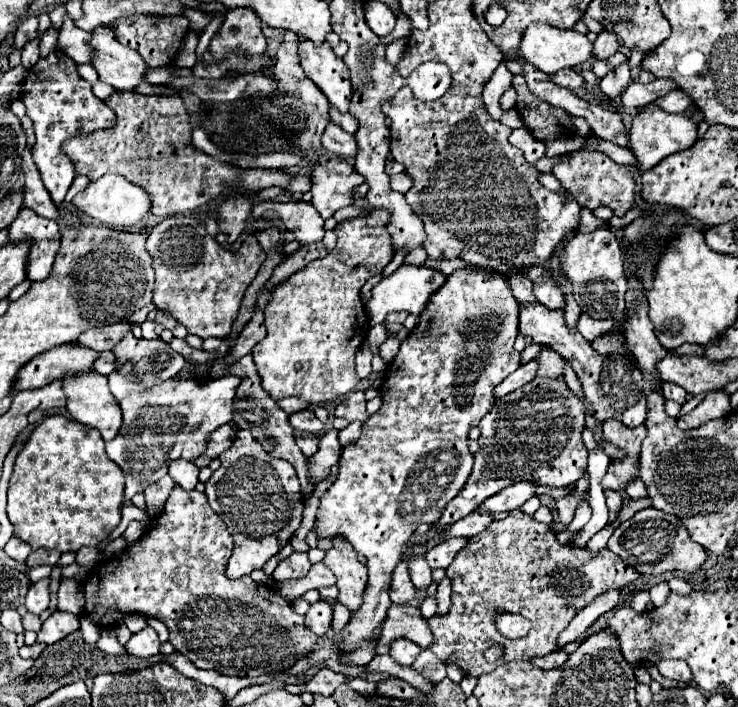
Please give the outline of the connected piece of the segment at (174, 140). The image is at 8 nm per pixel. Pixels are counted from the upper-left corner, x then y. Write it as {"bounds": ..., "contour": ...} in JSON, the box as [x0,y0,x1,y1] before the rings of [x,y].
{"bounds":[63,92,309,218],"contour":[[[113,92],[105,104],[115,112],[117,124],[89,136],[69,138],[63,152],[73,160],[75,172],[97,180],[103,174],[121,174],[131,184],[145,188],[151,196],[151,212],[159,218],[187,214],[219,194],[239,186],[247,192],[259,192],[269,186],[285,188],[293,194],[309,192],[309,176],[291,176],[279,170],[237,170],[225,162],[207,156],[191,146],[193,126],[181,96],[143,96],[135,92]]]}

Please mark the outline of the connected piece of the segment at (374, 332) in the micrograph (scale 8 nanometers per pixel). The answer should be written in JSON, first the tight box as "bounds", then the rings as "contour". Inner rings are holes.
{"bounds":[367,324,387,354],"contour":[[[383,324],[369,328],[369,332],[367,332],[367,344],[369,344],[369,350],[371,350],[373,354],[379,352],[379,346],[381,346],[385,340],[387,340],[387,330],[385,330]]]}

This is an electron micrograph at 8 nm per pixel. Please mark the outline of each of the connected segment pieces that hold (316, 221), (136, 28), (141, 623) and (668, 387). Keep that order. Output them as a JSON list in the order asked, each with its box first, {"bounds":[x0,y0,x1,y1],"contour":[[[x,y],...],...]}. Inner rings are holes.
[{"bounds":[275,202,325,244],"contour":[[[285,202],[275,204],[275,212],[281,216],[287,230],[291,230],[299,244],[319,242],[325,236],[323,218],[313,204],[307,202]]]},{"bounds":[111,14,189,68],"contour":[[[133,14],[133,16],[121,16],[111,24],[117,40],[141,54],[145,64],[149,68],[161,68],[169,66],[177,58],[179,44],[183,42],[187,30],[189,30],[189,20],[185,16],[145,16],[145,14]]]},{"bounds":[125,614,147,632],"contour":[[[133,614],[133,616],[127,616],[127,618],[125,618],[125,626],[127,626],[131,632],[139,632],[139,630],[143,630],[143,628],[147,626],[147,622],[145,622],[145,616]]]},{"bounds":[661,384,687,404],"contour":[[[663,384],[661,390],[663,390],[665,400],[673,400],[677,404],[685,404],[685,400],[687,400],[687,392],[681,390],[681,386],[677,386],[677,384]]]}]

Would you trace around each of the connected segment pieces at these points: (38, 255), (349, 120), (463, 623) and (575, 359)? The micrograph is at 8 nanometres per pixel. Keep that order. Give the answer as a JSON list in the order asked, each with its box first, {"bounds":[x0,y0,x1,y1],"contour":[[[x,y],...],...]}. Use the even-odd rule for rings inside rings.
[{"bounds":[9,208,59,282],"contour":[[[23,208],[15,222],[9,226],[9,242],[17,244],[17,240],[31,240],[25,278],[29,282],[45,280],[59,250],[59,224],[37,216],[31,208]]]},{"bounds":[329,106,357,134],"contour":[[[329,106],[329,116],[331,116],[331,120],[337,124],[337,126],[341,126],[345,132],[349,132],[349,134],[355,134],[357,132],[357,118],[353,118],[349,112],[339,112],[337,108],[333,108],[333,106]]]},{"bounds":[429,510,639,676],"contour":[[[515,510],[515,516],[505,520],[497,520],[485,532],[473,536],[467,546],[455,556],[453,564],[447,568],[447,576],[453,582],[453,596],[451,596],[451,610],[445,616],[429,618],[429,628],[433,632],[433,646],[431,652],[445,664],[457,664],[469,676],[481,676],[483,672],[495,670],[499,664],[509,660],[525,660],[547,656],[555,650],[555,640],[565,630],[565,626],[573,620],[573,616],[591,604],[597,596],[609,590],[623,590],[625,586],[633,584],[639,578],[639,572],[629,568],[617,554],[603,548],[597,556],[591,556],[587,548],[575,550],[571,546],[561,546],[555,538],[555,532],[543,524],[535,522],[533,516],[521,514]],[[497,612],[511,612],[521,614],[531,620],[531,632],[521,640],[509,640],[501,636],[495,628]],[[491,646],[503,646],[503,656],[495,662],[485,660],[485,650]]]},{"bounds":[519,304,647,428],"contour":[[[543,304],[535,306],[523,306],[519,314],[519,332],[523,336],[531,336],[535,344],[549,344],[553,350],[557,350],[567,362],[571,362],[581,386],[583,394],[589,400],[593,408],[593,418],[599,422],[605,420],[619,420],[621,424],[629,428],[637,428],[647,418],[647,404],[645,404],[645,380],[643,372],[625,356],[619,356],[615,360],[603,358],[597,354],[589,340],[585,340],[579,332],[569,330],[565,326],[565,310],[549,310]]]}]

